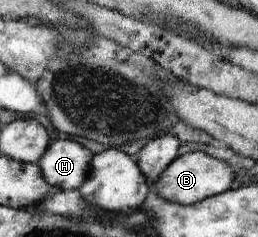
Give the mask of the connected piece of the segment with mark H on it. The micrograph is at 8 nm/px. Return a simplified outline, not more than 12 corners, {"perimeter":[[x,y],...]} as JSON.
{"perimeter":[[53,140],[37,164],[53,189],[78,190],[94,155]]}

